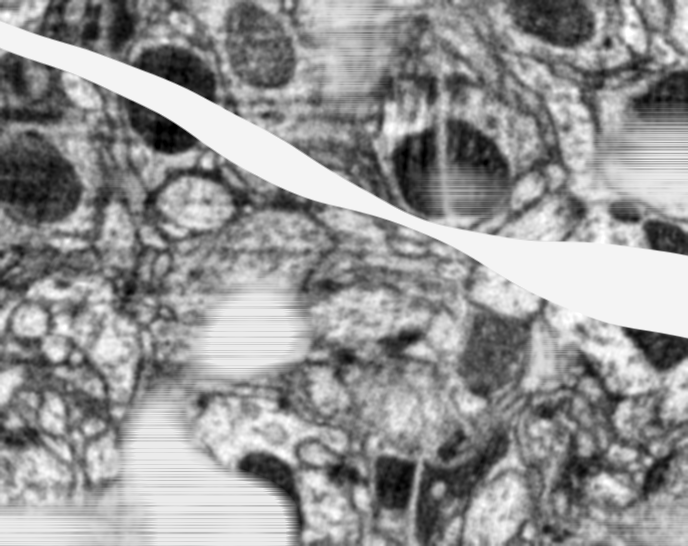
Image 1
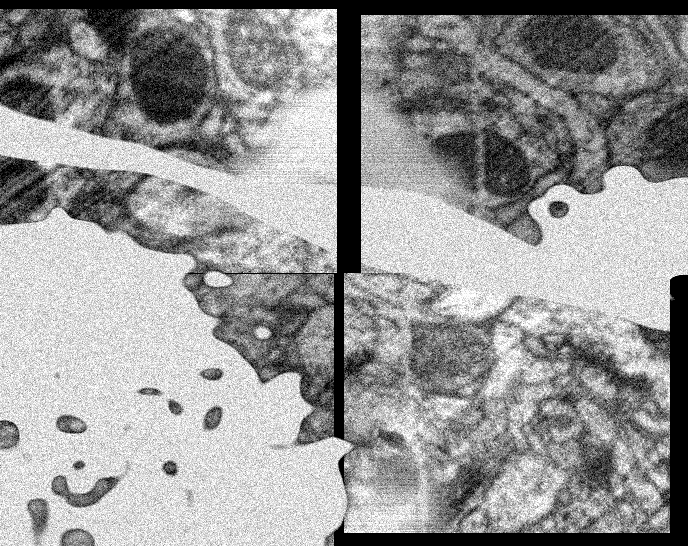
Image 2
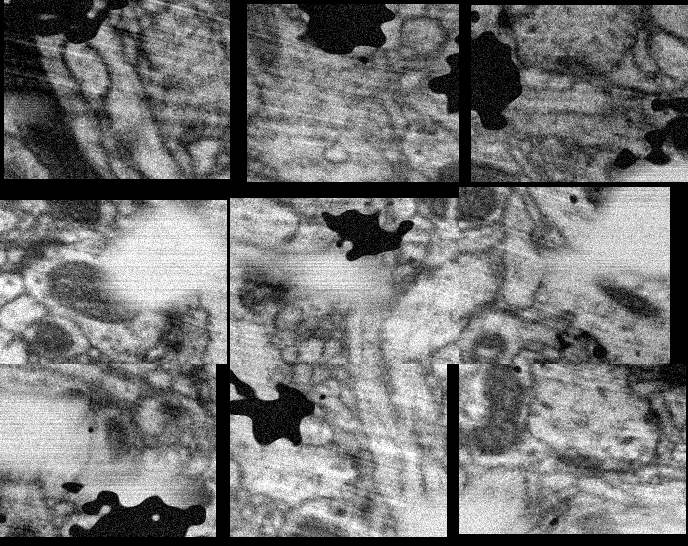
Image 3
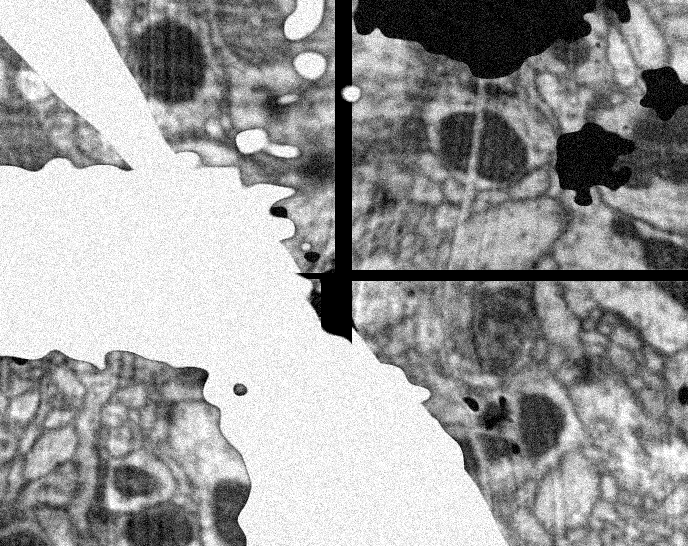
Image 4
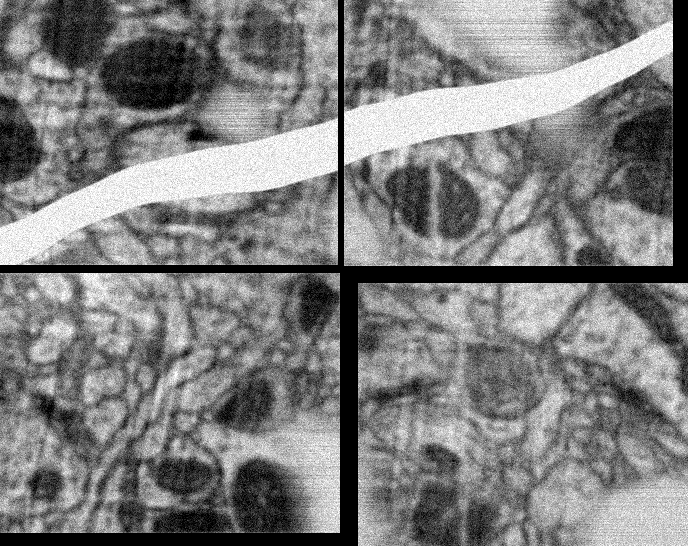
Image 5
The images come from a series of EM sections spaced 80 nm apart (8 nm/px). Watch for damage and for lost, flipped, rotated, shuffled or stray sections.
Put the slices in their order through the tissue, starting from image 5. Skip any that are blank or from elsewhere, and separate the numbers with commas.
5, 2, 1, 4, 3

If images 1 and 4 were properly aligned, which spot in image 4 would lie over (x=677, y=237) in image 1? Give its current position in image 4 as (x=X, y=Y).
(x=676, y=253)

